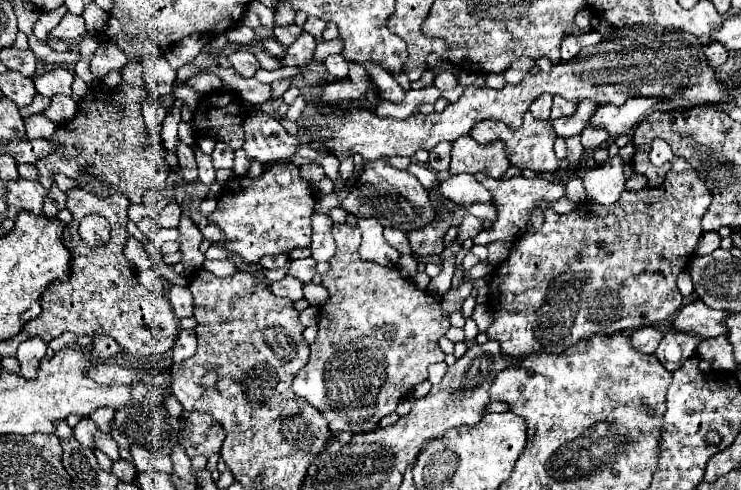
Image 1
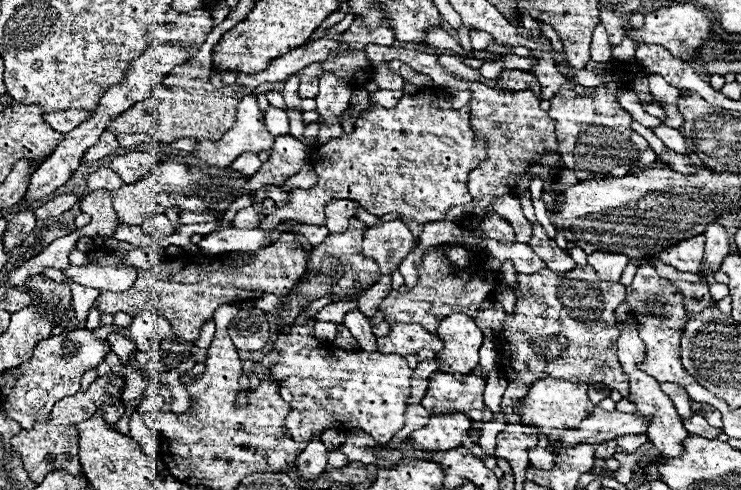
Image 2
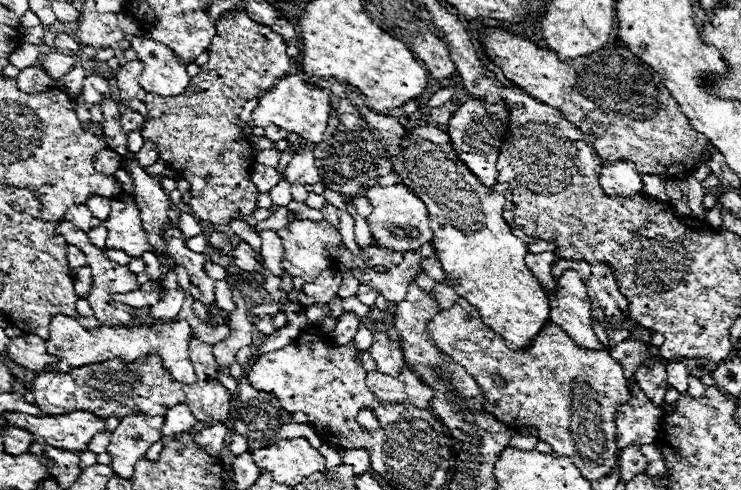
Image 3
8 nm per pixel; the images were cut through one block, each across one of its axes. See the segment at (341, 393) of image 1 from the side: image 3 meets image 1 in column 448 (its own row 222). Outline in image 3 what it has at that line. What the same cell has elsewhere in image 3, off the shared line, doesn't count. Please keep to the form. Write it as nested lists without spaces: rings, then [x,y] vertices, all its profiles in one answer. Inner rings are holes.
[[[292,220],[286,228],[276,232],[282,238],[284,244],[284,260],[290,262],[288,274],[290,276],[300,276],[304,282],[312,282],[322,270],[330,268],[336,260],[336,246],[340,244],[342,236],[338,230],[334,230],[326,220],[324,222],[310,222],[310,220]],[[324,248],[332,248],[332,256],[324,252]]]

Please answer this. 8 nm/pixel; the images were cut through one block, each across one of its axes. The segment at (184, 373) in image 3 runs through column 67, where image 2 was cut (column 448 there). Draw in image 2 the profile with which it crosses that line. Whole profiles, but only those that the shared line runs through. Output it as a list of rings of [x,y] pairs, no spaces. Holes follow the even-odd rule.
[[[456,312],[446,316],[438,324],[438,338],[444,342],[444,350],[436,354],[440,358],[440,370],[470,374],[478,366],[478,350],[484,334],[474,324],[474,318]]]

